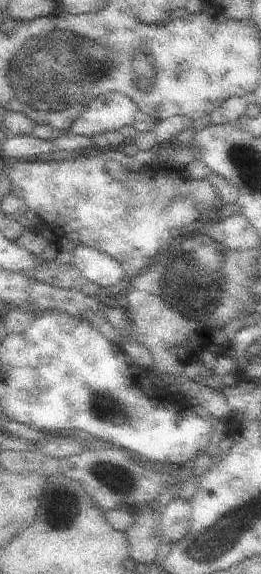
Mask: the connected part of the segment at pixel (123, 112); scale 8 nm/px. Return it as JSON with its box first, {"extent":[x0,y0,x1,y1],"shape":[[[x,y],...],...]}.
{"extent":[72,91,138,137],"shape":[[[118,91],[98,95],[72,124],[76,135],[94,137],[132,125],[138,113],[130,97]]]}

